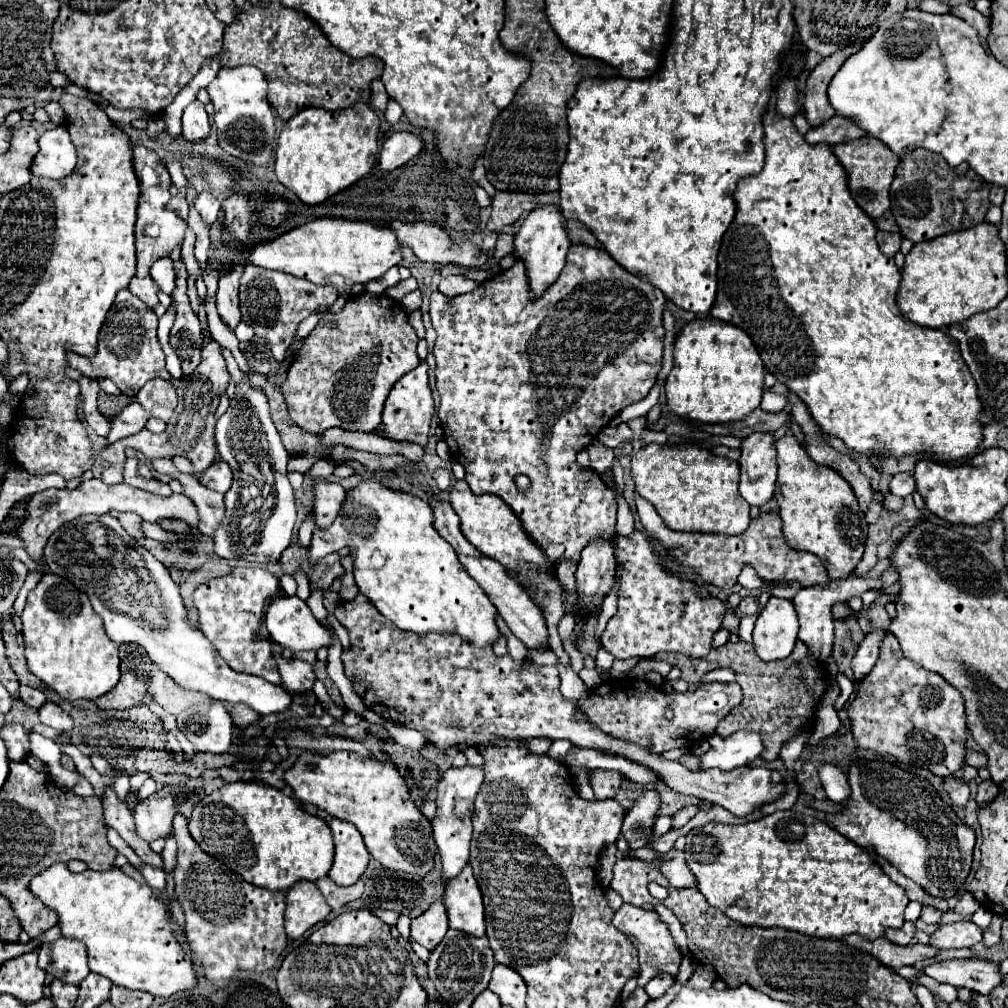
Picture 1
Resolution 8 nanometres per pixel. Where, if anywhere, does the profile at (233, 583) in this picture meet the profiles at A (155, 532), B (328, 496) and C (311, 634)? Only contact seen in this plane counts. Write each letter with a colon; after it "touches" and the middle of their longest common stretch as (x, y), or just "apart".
A: apart
B: apart
C: touches (265, 609)

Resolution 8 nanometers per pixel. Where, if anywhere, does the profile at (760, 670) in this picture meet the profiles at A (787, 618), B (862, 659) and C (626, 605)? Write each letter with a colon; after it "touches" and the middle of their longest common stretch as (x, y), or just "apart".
A: touches (773, 661)
B: apart
C: touches (706, 656)

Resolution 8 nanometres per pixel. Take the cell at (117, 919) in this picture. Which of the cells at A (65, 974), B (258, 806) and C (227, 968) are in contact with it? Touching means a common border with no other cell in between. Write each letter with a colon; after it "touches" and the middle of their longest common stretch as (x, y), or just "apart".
A: touches (85, 946)
B: apart
C: touches (193, 957)

